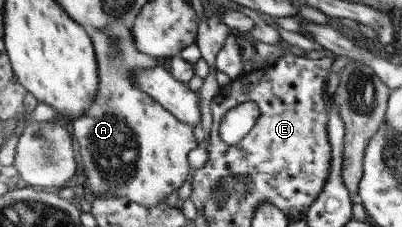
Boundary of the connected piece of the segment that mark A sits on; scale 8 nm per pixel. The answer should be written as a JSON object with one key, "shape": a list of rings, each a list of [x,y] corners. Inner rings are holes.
{"shape":[[[118,22],[106,30],[92,28],[88,32],[97,53],[100,88],[92,106],[72,123],[87,178],[85,186],[96,197],[126,197],[133,203],[155,207],[190,179],[188,155],[198,147],[194,127],[176,120],[134,84],[134,71],[158,67],[160,61],[138,50],[132,25]]]}

